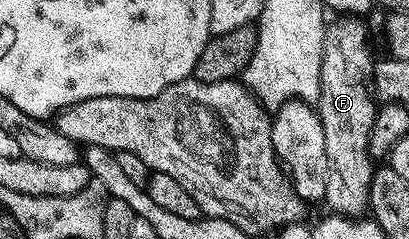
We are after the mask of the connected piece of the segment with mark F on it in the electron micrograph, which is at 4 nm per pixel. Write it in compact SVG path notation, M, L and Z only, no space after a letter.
M339 17L335 24L326 28L323 36L323 60L319 74L319 102L317 110L325 129L325 153L331 162L333 185L327 189L326 206L332 207L336 216L359 217L368 210L371 202L371 173L373 160L369 154L369 133L377 110L372 91L371 47L367 44L367 27L359 17Z

